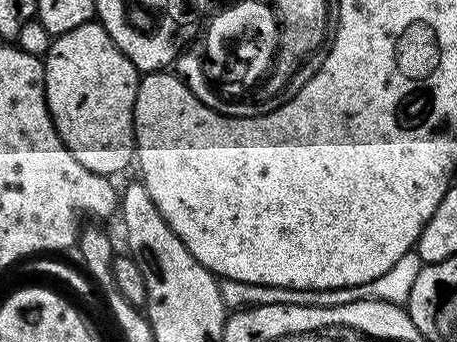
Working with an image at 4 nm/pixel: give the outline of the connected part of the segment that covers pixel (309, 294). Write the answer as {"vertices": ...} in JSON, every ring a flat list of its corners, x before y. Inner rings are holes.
{"vertices":[[411,251,401,256,397,263,383,272,377,279,367,281,365,284,353,285,341,289,286,289,284,286,269,286,249,284,247,281,235,281,222,279,221,288,222,300,229,310,250,308,255,305,268,306,269,304,281,304,282,306,297,307,343,307,345,304,359,303,361,300,377,300,383,303,395,305,406,305,409,294,412,291,413,283,423,270,425,263,420,260,418,251]]}

